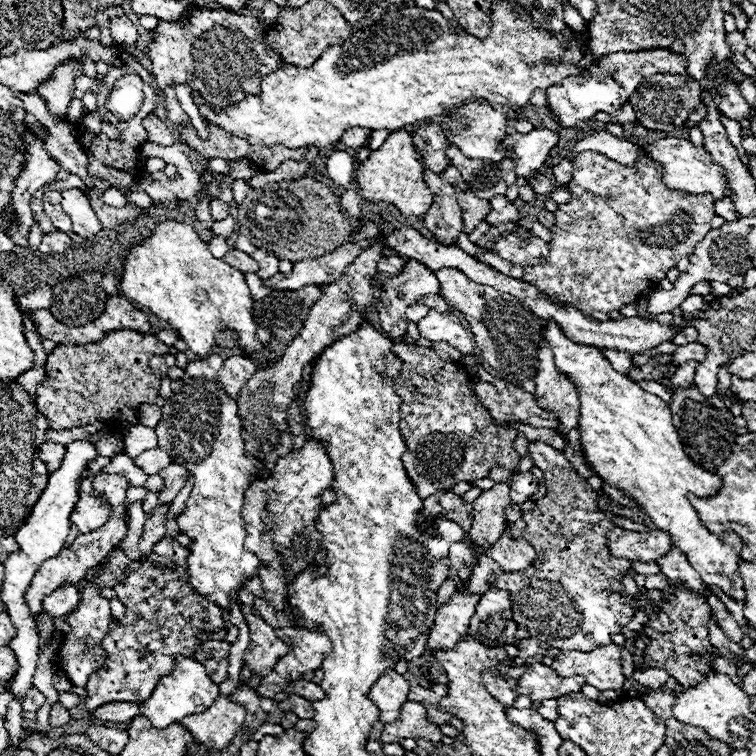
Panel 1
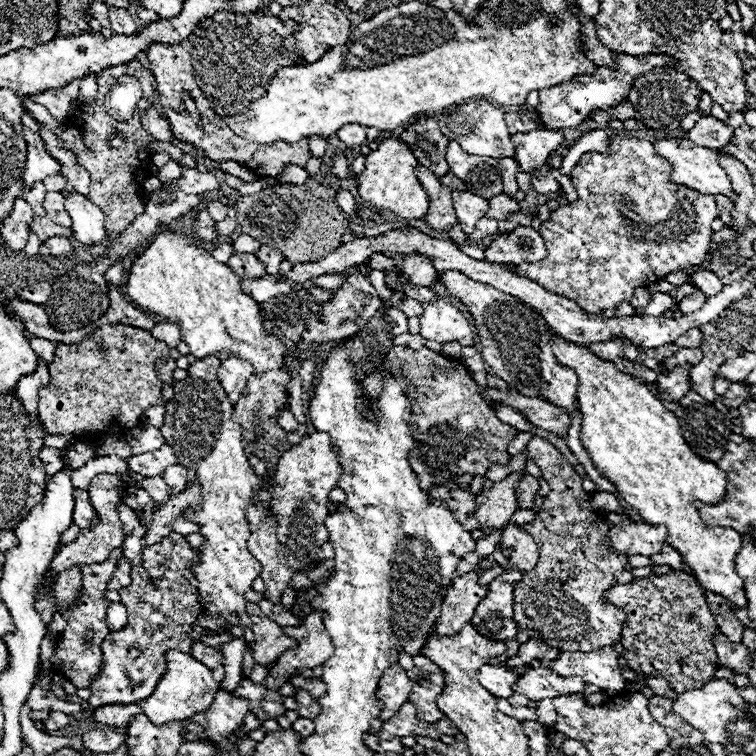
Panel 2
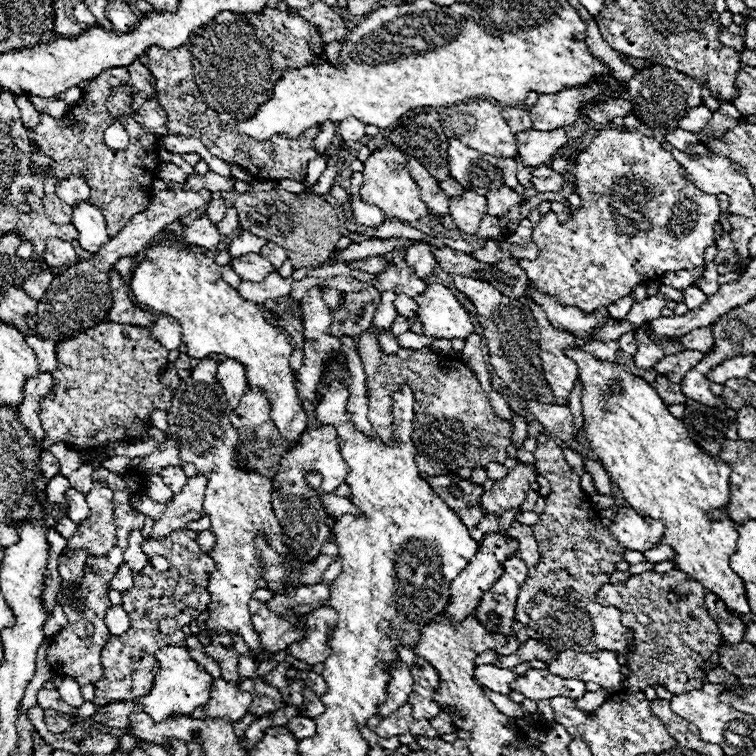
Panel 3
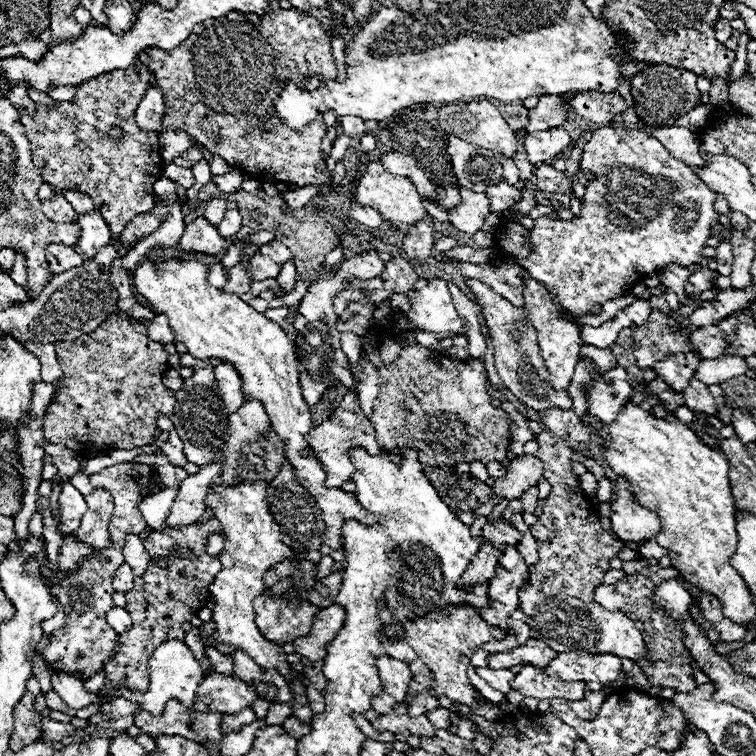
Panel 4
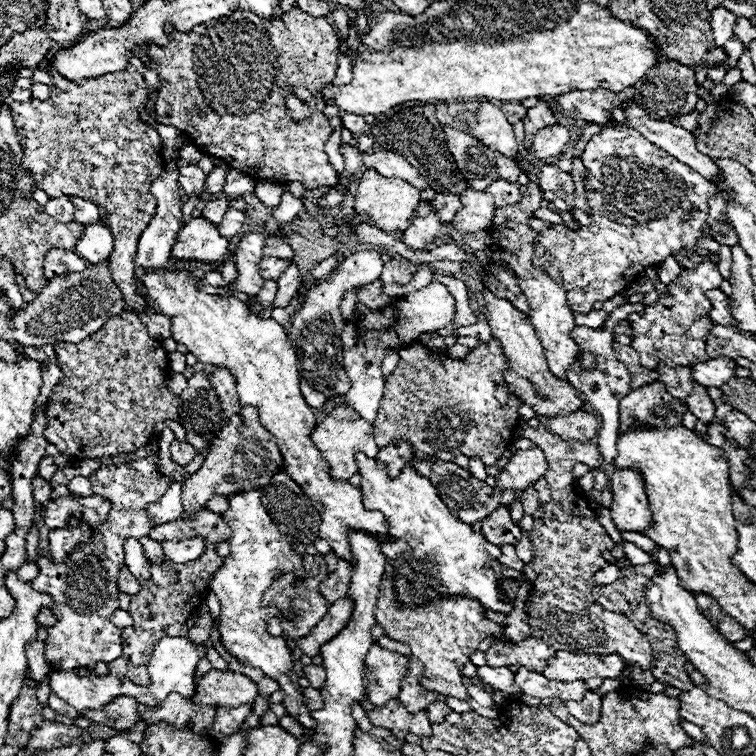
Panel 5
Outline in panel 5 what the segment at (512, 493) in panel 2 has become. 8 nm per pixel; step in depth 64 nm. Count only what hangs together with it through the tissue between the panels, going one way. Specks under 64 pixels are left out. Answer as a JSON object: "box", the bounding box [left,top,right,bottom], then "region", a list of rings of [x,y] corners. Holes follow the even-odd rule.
{"box":[496,444,548,490],"region":[[[534,444],[528,450],[516,450],[504,466],[504,470],[496,476],[496,488],[522,490],[526,486],[532,486],[532,482],[536,482],[538,478],[542,478],[546,470],[548,462],[540,446]]]}

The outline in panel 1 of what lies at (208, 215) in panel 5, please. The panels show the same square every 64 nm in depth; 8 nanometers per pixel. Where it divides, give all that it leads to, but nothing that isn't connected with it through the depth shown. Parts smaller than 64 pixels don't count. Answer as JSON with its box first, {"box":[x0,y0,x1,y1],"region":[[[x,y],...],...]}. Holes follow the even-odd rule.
{"box":[210,198,230,220],"region":[[[218,198],[210,200],[210,214],[214,216],[214,220],[224,220],[230,214],[230,206],[224,204],[224,202],[220,202]]]}

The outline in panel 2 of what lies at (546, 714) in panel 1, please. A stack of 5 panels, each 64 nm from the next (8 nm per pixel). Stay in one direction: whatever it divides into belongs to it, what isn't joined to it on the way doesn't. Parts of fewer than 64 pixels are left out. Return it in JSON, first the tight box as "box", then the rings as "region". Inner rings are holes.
{"box":[536,698,558,727],"region":[[[547,698],[538,702],[536,715],[538,717],[538,721],[546,727],[554,726],[558,715],[556,714],[552,699]]]}

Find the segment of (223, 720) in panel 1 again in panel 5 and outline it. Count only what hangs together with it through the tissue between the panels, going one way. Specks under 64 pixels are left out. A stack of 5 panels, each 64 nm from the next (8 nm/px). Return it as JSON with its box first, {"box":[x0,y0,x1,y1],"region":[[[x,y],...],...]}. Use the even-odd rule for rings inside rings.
{"box":[194,670,258,706],"region":[[[208,670],[198,682],[194,702],[212,706],[242,706],[258,696],[258,684],[230,670]]]}

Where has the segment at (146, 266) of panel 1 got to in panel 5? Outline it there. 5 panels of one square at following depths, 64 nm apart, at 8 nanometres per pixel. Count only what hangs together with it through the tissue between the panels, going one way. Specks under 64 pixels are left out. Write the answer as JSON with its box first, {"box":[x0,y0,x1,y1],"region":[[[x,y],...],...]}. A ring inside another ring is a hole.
{"box":[140,270,408,564],"region":[[[144,270],[144,274],[140,278],[142,278],[142,288],[146,290],[146,294],[150,298],[154,298],[154,304],[158,306],[158,310],[172,318],[172,334],[174,334],[172,338],[178,344],[184,344],[188,348],[188,352],[194,354],[202,364],[212,364],[216,368],[228,370],[236,380],[238,394],[240,394],[240,406],[256,406],[258,408],[258,418],[260,418],[262,426],[278,442],[280,454],[284,458],[284,470],[290,474],[290,478],[296,484],[300,484],[302,492],[312,500],[312,506],[318,510],[318,514],[322,518],[318,536],[324,538],[330,544],[330,548],[336,552],[336,556],[352,564],[354,556],[352,556],[350,538],[348,538],[350,530],[362,530],[362,532],[368,532],[372,536],[382,538],[382,552],[390,560],[404,554],[408,550],[408,542],[388,538],[388,522],[386,522],[384,514],[378,512],[378,510],[366,510],[364,508],[360,488],[352,486],[348,480],[334,480],[332,482],[328,462],[324,460],[320,450],[310,440],[310,436],[316,428],[316,416],[314,416],[312,408],[306,404],[304,396],[300,394],[300,372],[296,368],[298,366],[298,356],[290,348],[290,342],[286,338],[284,328],[272,318],[270,320],[260,320],[256,314],[248,314],[246,304],[242,300],[234,298],[234,296],[232,298],[216,298],[212,294],[200,292],[190,270],[164,270],[164,272]]]}

